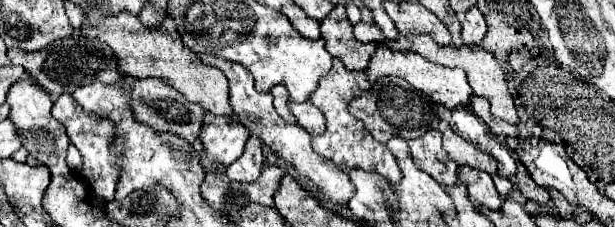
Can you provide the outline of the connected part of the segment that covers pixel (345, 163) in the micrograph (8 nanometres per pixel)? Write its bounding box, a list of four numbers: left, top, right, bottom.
[310,58,402,184]

